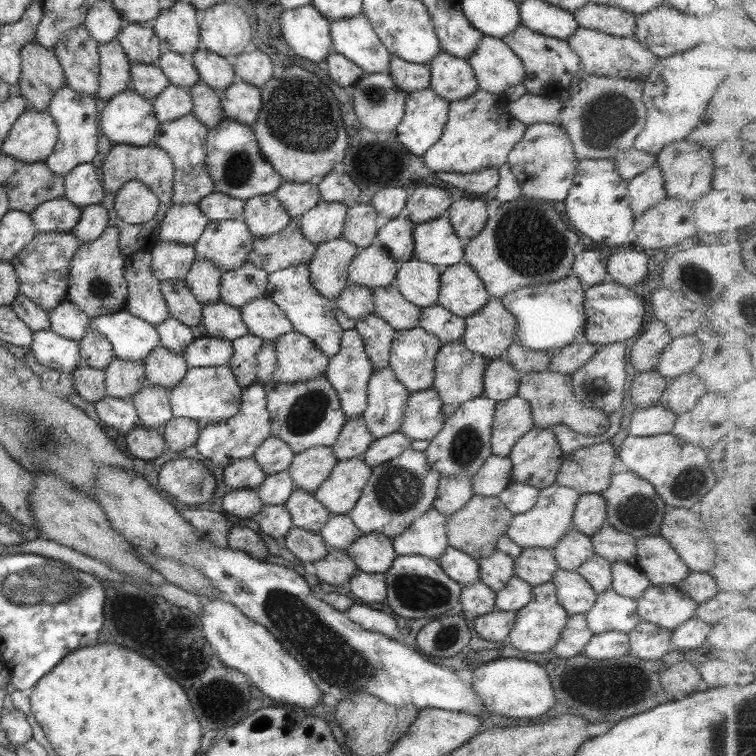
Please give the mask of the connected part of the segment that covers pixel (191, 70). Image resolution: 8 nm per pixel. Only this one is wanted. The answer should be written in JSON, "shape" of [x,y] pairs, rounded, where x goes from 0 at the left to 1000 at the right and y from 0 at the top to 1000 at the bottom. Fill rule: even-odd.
{"shape":[[[216,65],[205,87],[221,102],[222,111],[249,118],[262,107],[262,98],[249,75]]]}

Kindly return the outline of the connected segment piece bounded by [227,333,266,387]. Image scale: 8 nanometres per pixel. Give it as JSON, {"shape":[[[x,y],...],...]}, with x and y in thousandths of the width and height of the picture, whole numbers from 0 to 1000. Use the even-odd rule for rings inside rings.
{"shape":[[[329,440],[307,450],[307,470],[300,483],[316,511],[329,511],[336,505],[339,468],[351,454],[347,448]]]}

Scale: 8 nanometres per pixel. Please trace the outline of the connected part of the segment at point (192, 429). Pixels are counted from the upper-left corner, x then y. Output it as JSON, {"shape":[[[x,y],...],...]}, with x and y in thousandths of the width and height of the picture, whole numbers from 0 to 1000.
{"shape":[[[229,552],[213,566],[213,573],[220,593],[226,598],[239,598],[258,587],[263,566],[257,556]]]}

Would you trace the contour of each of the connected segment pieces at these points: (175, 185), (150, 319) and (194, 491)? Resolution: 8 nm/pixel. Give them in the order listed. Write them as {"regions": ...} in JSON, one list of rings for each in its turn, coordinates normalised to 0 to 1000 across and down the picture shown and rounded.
{"regions":[[[[253,149],[234,159],[212,163],[208,168],[202,189],[218,200],[229,217],[228,262],[229,271],[261,270],[271,259],[284,251],[282,241],[271,226],[271,181],[275,171],[270,168]]],[[[197,332],[176,333],[164,340],[164,369],[168,392],[164,411],[181,422],[206,430],[225,419],[216,390],[212,388],[212,372],[198,358],[200,337]]],[[[225,608],[209,624],[209,643],[239,667],[278,661],[286,634],[280,618],[258,608]]]]}

